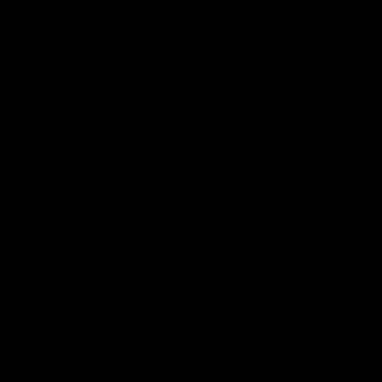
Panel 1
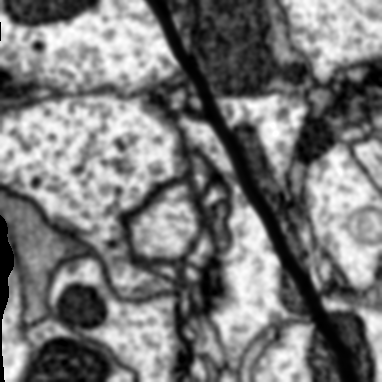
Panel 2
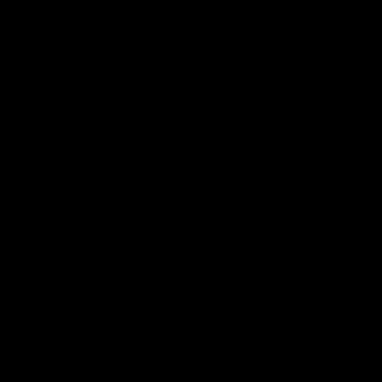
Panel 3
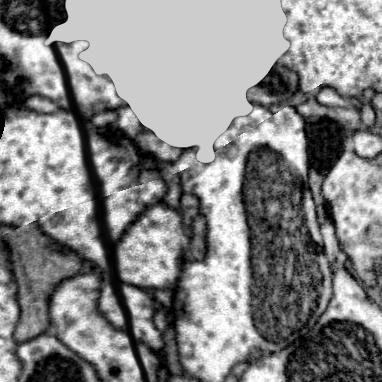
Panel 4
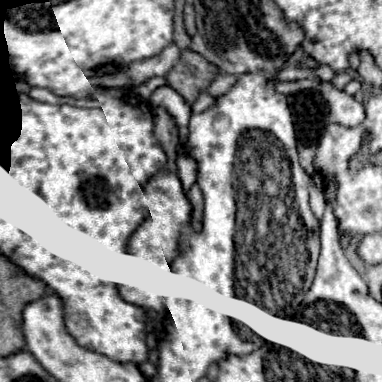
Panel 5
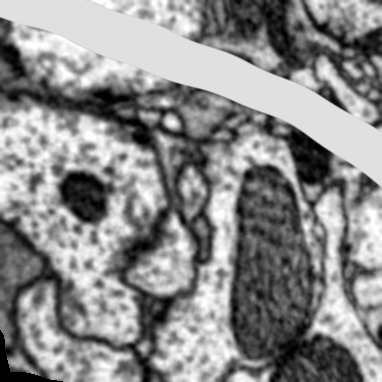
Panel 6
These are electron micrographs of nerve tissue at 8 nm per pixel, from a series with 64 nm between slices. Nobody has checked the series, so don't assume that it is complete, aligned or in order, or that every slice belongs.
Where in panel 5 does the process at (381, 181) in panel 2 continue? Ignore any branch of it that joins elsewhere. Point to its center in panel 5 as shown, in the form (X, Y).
(347, 111)

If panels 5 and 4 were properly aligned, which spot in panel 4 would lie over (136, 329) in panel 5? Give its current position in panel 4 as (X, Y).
(144, 314)

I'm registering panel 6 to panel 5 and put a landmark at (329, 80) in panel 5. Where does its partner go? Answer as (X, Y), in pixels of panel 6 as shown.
(351, 89)

